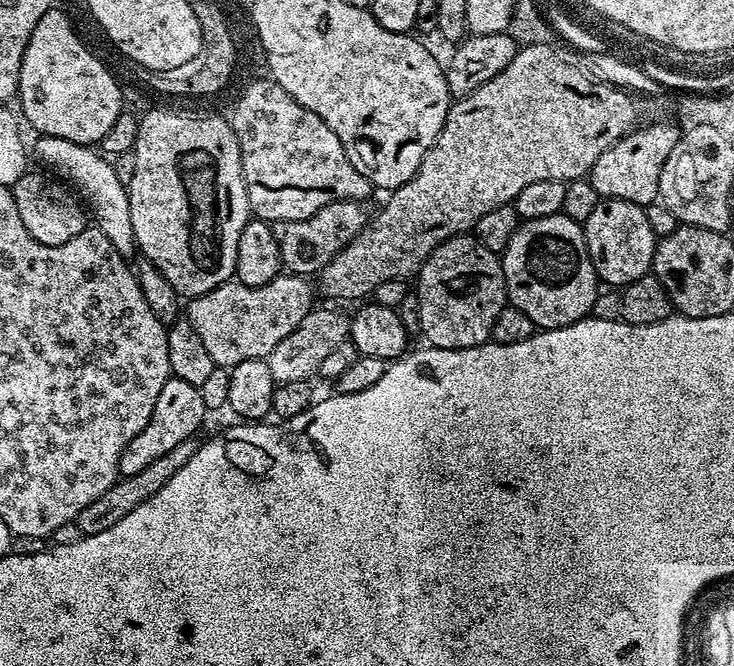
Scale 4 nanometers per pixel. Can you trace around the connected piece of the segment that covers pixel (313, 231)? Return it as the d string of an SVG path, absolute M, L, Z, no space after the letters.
M335 200L322 210L310 214L310 218L301 220L278 220L272 224L274 239L278 242L280 263L285 273L305 278L315 277L334 258L334 254L341 252L356 235L367 225L370 212L359 200Z

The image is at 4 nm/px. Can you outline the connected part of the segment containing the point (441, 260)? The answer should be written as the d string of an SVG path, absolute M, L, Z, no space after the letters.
M475 235L452 236L442 242L421 266L414 285L416 297L420 299L420 332L433 348L473 348L489 343L494 318L506 307L504 266L501 257L492 252Z

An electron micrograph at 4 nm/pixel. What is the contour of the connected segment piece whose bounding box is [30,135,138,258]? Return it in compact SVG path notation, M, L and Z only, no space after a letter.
M37 135L35 139L36 145L30 148L35 163L37 160L40 164L57 168L61 172L59 175L82 197L95 227L100 228L106 238L110 238L110 246L114 246L114 250L118 250L118 254L125 258L135 257L138 249L134 238L134 222L130 222L128 186L119 180L118 174L114 174L112 160L95 147L70 142L66 138Z

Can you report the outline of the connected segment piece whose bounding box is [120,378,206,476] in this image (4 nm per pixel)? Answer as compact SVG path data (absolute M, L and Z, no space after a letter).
M170 378L166 386L162 386L162 391L158 393L158 402L154 402L154 414L150 414L150 422L130 438L126 450L122 450L120 459L120 475L133 476L138 474L138 470L146 470L150 462L158 462L162 454L170 454L178 442L186 442L197 435L200 423L206 417L206 411L202 402L202 394L199 388L190 386L190 382L182 382L175 378Z

